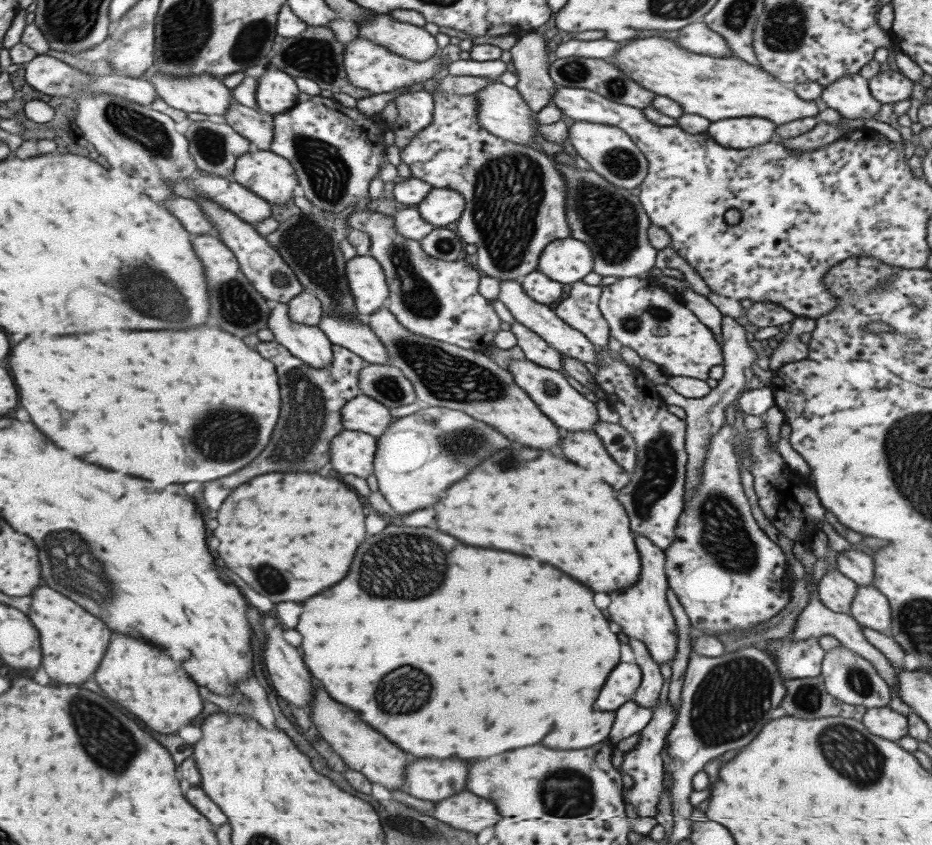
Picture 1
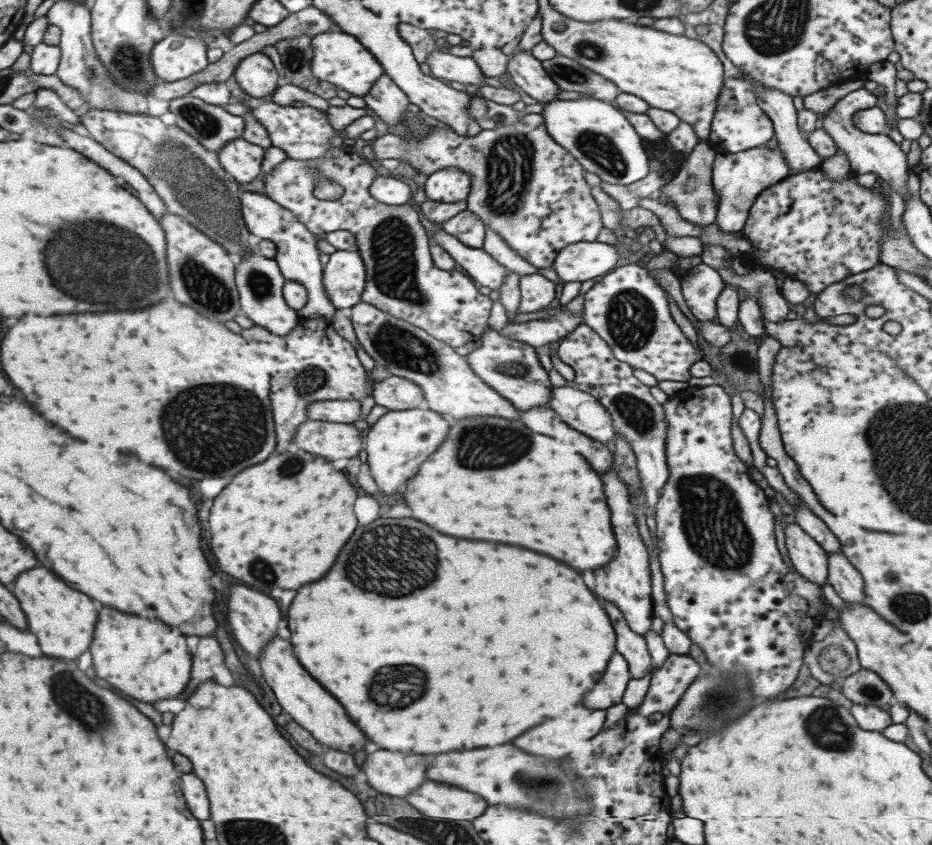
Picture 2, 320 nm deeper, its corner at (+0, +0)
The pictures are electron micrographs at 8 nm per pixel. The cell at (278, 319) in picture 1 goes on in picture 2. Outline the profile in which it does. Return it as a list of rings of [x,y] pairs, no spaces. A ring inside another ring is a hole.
[[[258,250],[247,253],[237,263],[237,288],[241,296],[242,314],[248,316],[255,324],[265,327],[275,336],[289,334],[298,319],[298,314],[282,296],[283,276],[279,272],[276,262],[269,257],[263,256]]]

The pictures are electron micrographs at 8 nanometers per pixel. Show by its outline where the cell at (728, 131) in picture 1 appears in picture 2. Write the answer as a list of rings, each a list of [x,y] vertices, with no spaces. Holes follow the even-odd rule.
[[[726,79],[716,96],[716,107],[710,122],[710,134],[707,143],[714,152],[741,152],[749,148],[764,145],[774,138],[774,130],[770,118],[757,104],[755,91],[745,79]]]

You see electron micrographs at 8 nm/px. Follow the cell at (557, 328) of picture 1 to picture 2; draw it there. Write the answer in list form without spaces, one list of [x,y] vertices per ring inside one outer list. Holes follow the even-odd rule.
[[[438,229],[431,234],[428,241],[448,252],[456,264],[456,269],[460,269],[481,286],[498,290],[503,278],[507,276],[507,271],[493,257],[482,248],[469,248],[461,244],[457,238],[447,234],[443,229]]]

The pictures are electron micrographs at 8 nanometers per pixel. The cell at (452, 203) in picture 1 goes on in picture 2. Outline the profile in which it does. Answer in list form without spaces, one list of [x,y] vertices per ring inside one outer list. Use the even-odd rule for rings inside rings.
[[[444,168],[428,174],[423,188],[429,200],[444,203],[464,201],[470,189],[470,178],[462,170]]]

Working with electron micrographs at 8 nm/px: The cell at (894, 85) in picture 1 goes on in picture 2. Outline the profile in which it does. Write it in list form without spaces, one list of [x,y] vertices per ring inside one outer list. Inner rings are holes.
[[[864,88],[853,90],[842,96],[829,108],[824,115],[819,115],[820,126],[832,139],[834,145],[840,148],[847,157],[849,168],[852,172],[858,174],[867,174],[873,172],[877,177],[882,178],[890,185],[891,189],[902,196],[906,193],[906,178],[910,174],[909,167],[905,162],[905,155],[899,144],[887,138],[885,133],[867,134],[861,132],[853,123],[852,116],[854,112],[861,109],[871,108],[877,102],[876,96]]]

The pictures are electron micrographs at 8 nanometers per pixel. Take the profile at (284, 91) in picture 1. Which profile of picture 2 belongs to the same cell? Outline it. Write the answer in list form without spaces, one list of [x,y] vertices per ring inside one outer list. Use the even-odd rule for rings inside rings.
[[[256,52],[242,61],[234,75],[235,82],[243,91],[253,96],[257,103],[267,100],[273,92],[271,88],[279,86],[279,74],[273,68],[269,56],[263,52]]]

